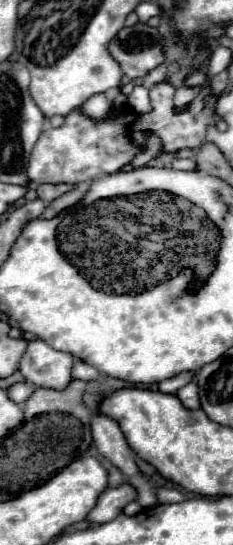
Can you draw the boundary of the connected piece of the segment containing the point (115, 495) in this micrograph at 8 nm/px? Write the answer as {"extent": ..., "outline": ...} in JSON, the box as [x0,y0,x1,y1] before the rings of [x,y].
{"extent":[86,483,136,525],"outline":[[[124,483],[124,485],[116,487],[116,489],[108,487],[108,489],[98,497],[98,503],[96,503],[96,507],[88,513],[86,521],[92,523],[92,525],[94,525],[94,523],[96,523],[96,525],[108,523],[108,521],[116,519],[116,517],[122,513],[122,509],[124,509],[130,501],[134,501],[134,499],[136,499],[136,491],[134,491],[132,485],[128,485],[128,483]]]}

